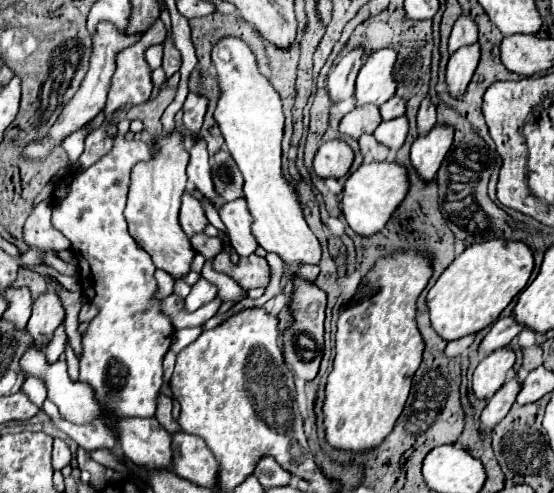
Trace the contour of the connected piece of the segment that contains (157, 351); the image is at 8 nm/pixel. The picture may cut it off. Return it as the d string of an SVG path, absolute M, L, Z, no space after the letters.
M128 118L119 121L114 148L76 176L68 196L52 212L54 228L72 242L84 296L100 308L82 338L84 354L80 358L79 380L92 386L104 416L76 426L62 420L54 408L57 406L48 399L42 410L50 416L58 430L66 432L86 450L112 450L118 444L112 428L114 418L152 418L156 414L156 398L164 374L162 358L170 348L174 332L170 320L160 312L160 300L152 298L156 292L156 268L152 260L148 260L148 254L132 242L122 214L126 208L132 164L138 160L148 160L150 156L146 142L126 140L125 133L130 130L130 123Z

